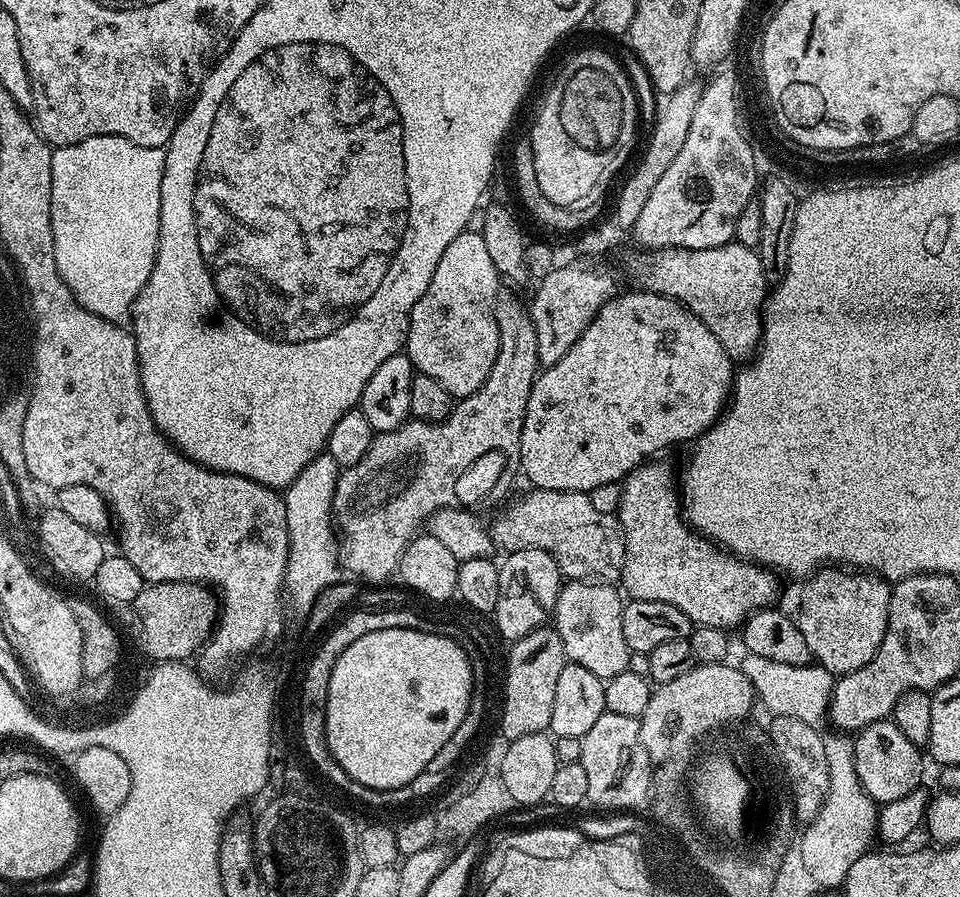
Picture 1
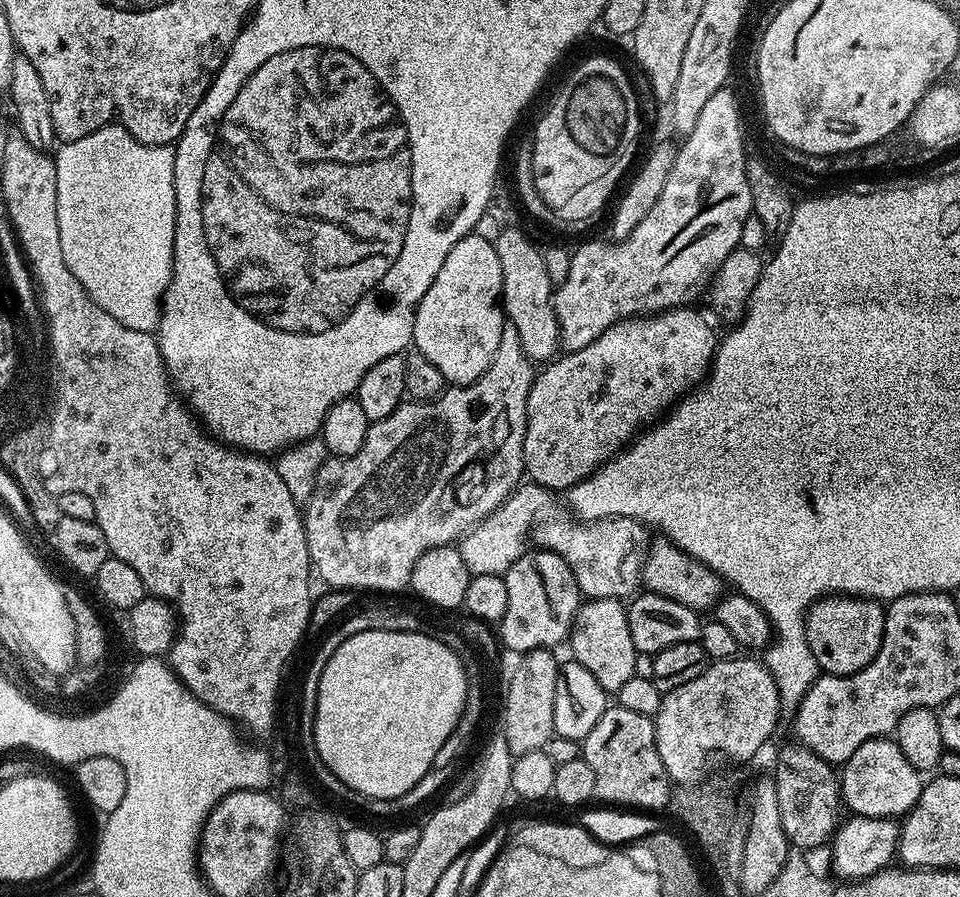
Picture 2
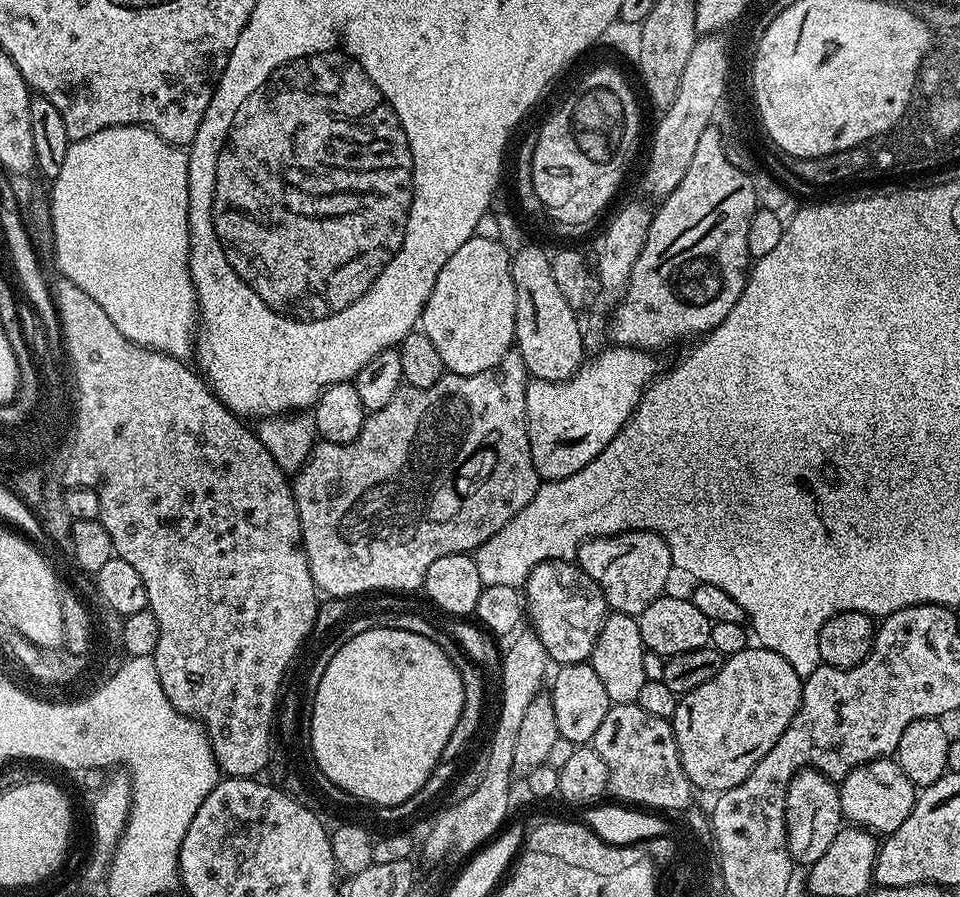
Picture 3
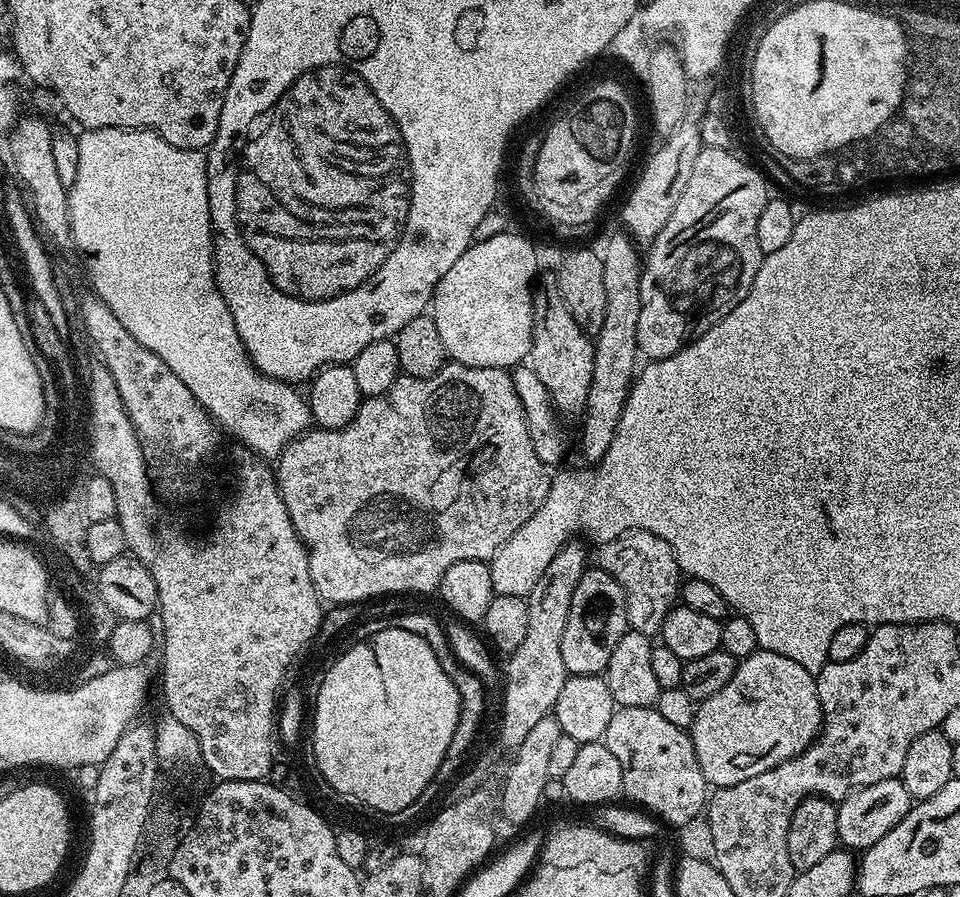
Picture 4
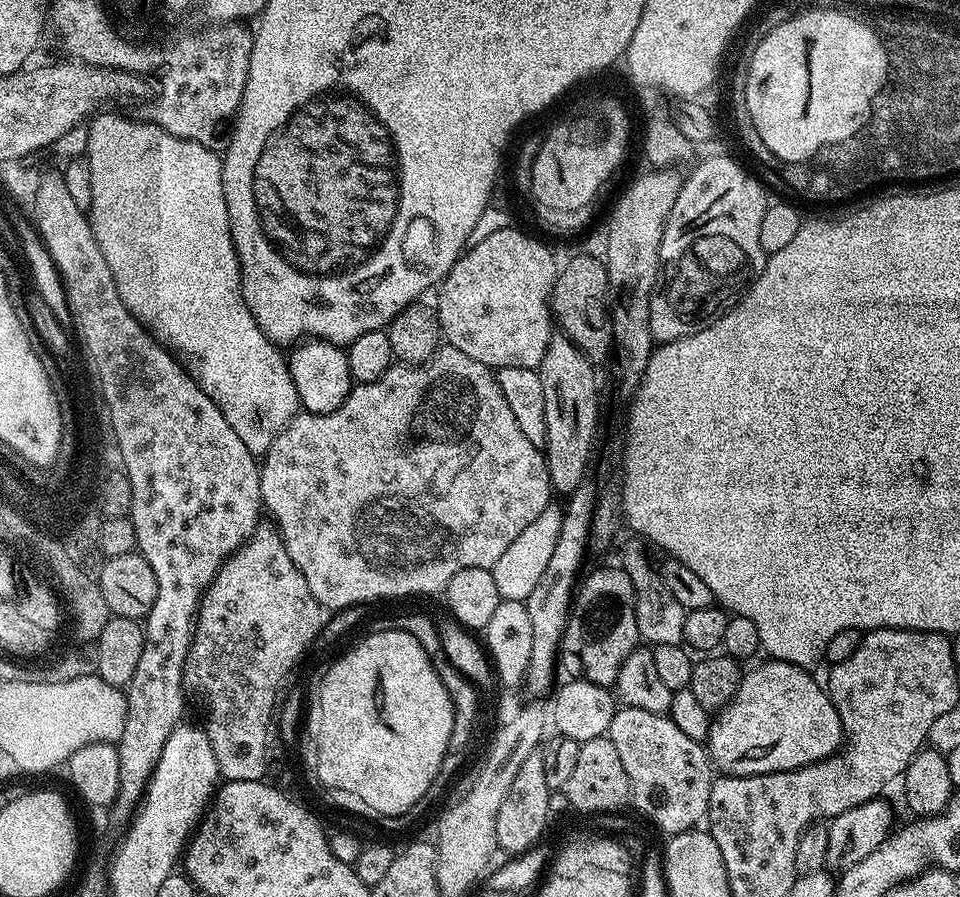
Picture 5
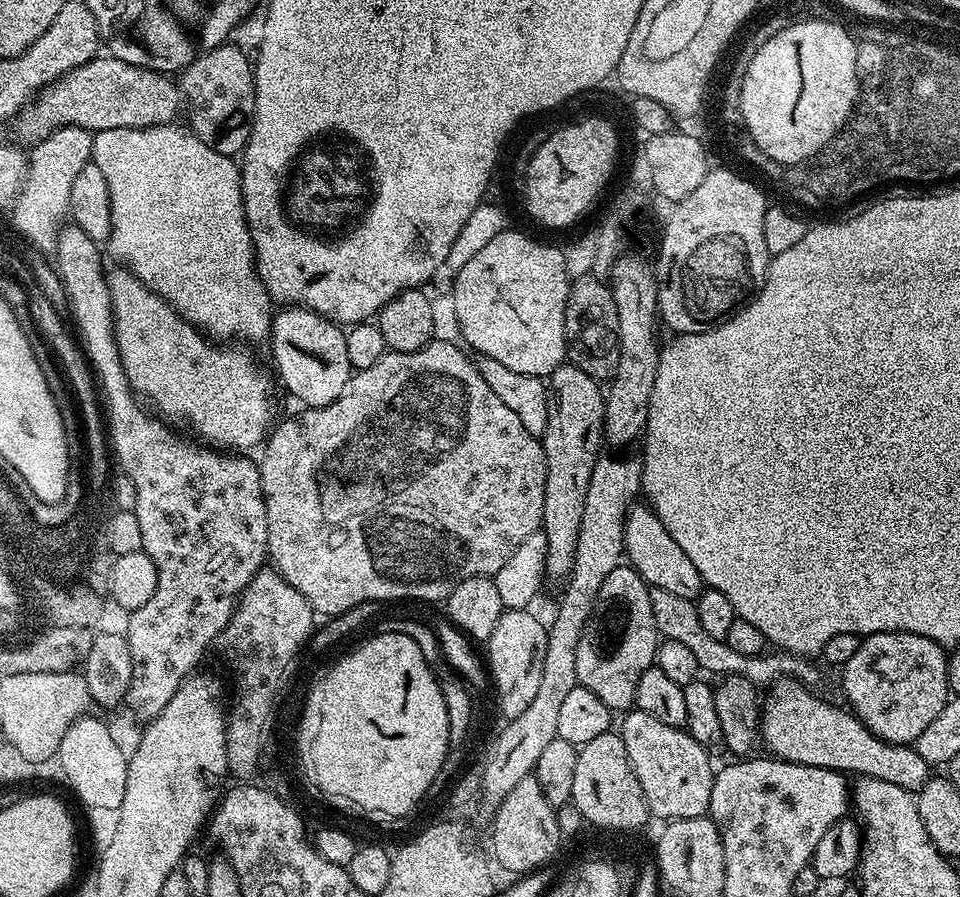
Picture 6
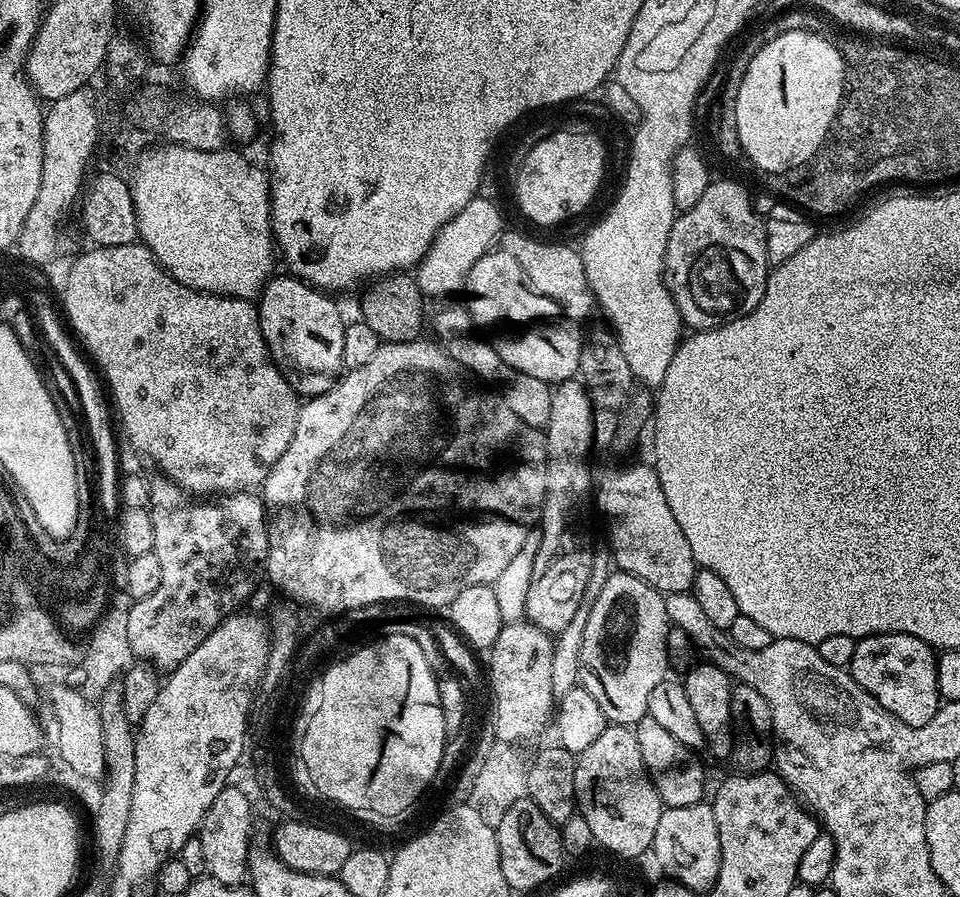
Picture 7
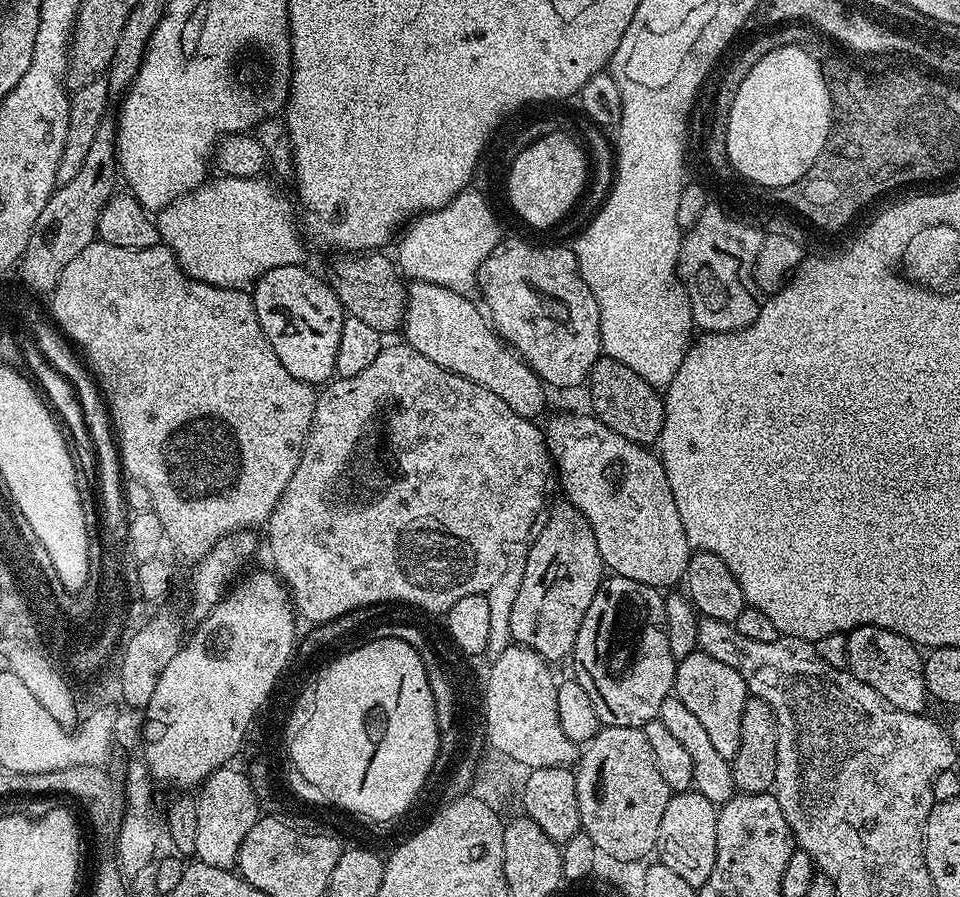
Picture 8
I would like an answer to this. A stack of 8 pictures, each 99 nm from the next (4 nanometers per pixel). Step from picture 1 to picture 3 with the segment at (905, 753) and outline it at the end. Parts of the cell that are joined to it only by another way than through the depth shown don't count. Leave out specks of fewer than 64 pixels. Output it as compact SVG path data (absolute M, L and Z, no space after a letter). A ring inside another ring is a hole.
M892 758L872 760L850 770L850 774L839 781L838 787L845 821L857 828L867 828L873 834L898 830L898 826L910 818L910 810L918 795L916 785L910 782L910 778L906 778L906 774Z

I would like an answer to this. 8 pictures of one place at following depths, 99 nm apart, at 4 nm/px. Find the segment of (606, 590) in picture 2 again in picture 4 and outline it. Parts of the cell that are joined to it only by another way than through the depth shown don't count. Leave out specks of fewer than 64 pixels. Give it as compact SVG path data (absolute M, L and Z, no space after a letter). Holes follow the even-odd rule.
M627 532L610 542L599 545L599 567L604 568L622 586L626 594L628 627L646 637L657 635L666 614L678 600L682 573L674 558L674 550L662 538L649 532Z

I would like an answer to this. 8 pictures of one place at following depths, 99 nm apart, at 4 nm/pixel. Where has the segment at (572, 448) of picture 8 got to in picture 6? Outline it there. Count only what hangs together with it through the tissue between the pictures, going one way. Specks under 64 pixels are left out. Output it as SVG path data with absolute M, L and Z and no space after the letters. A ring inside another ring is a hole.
M637 503L628 511L628 523L624 525L624 554L627 563L648 583L649 589L666 590L694 602L706 587L702 574L694 570L694 562L690 562L682 546L670 538L670 530L662 526L655 507L647 503Z

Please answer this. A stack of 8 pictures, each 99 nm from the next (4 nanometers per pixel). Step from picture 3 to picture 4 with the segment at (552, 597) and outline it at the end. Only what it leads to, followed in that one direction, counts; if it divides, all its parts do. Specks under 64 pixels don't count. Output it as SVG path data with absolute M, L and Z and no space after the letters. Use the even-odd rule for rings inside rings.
M604 568L584 569L570 602L566 628L562 630L562 662L573 676L599 676L610 662L614 646L629 632L626 594Z

